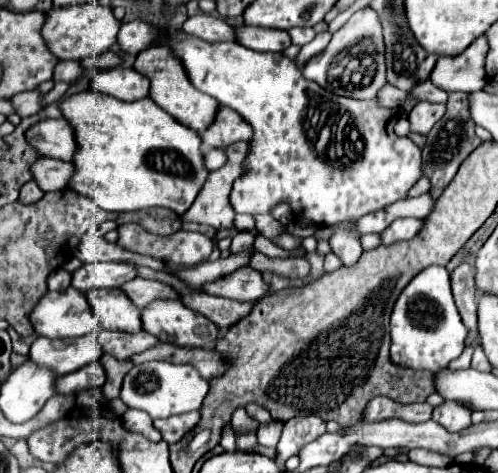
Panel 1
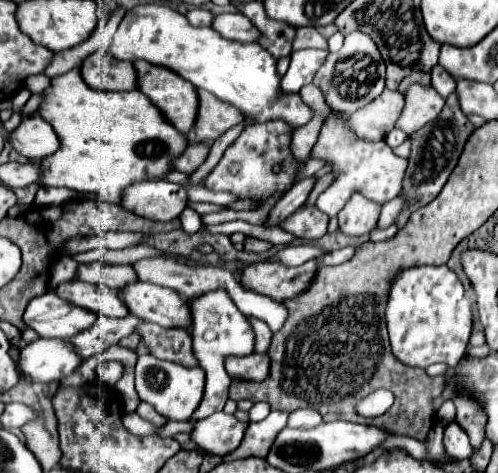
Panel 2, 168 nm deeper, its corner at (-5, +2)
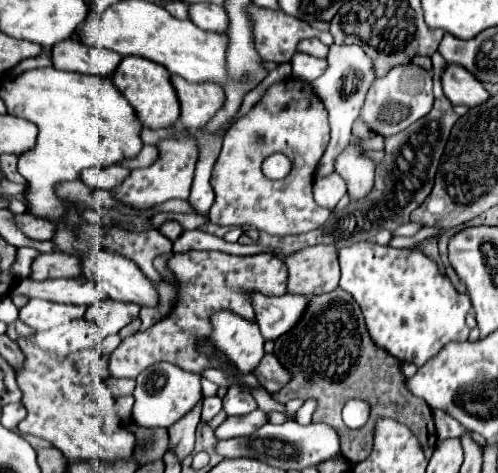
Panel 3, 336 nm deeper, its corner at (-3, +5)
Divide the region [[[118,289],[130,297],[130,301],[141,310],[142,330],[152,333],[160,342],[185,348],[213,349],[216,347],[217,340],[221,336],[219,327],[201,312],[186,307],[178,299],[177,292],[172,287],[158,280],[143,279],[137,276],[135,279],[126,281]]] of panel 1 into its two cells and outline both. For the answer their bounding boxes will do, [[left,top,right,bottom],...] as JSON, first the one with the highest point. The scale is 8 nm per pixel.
[[119,277,177,310],[141,299,221,348]]

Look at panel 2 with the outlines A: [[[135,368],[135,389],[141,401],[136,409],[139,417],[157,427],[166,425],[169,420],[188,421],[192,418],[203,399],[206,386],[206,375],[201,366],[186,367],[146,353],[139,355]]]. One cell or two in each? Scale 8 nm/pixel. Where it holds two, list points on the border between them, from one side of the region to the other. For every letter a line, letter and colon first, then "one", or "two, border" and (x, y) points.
A: two, border (141, 402), (149, 403), (169, 419)

